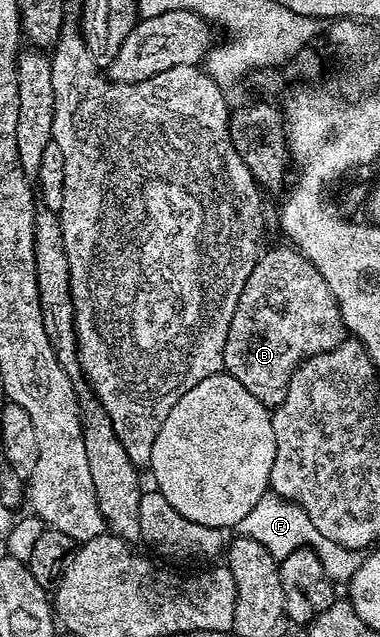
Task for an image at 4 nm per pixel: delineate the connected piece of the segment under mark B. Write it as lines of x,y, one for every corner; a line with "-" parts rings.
282,243
274,249
266,248
255,263
239,303
235,303
235,315
231,315
231,328
227,331
227,343
223,347
224,372
230,373
259,403
266,407
276,407
283,403
291,375
309,357
323,351
331,351
346,340
347,330
337,300
327,287
327,279
319,275
317,268
298,249

